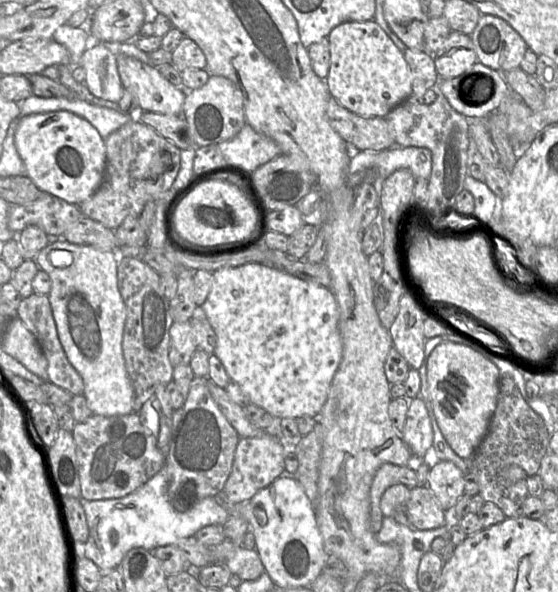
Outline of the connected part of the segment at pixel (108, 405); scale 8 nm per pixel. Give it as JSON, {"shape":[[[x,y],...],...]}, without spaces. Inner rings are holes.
{"shape":[[[59,239],[50,242],[34,260],[50,277],[48,299],[58,337],[69,362],[83,379],[82,395],[93,415],[133,413],[135,391],[122,351],[126,309],[118,289],[118,263],[114,251],[100,251]]]}

